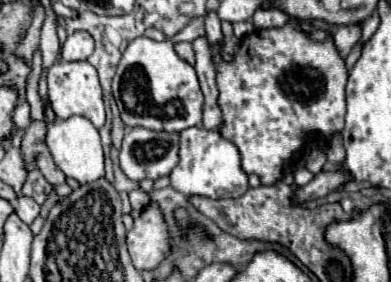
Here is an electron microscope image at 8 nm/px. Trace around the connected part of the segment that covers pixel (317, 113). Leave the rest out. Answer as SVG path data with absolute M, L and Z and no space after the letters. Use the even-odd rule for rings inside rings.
M290 20L282 28L256 30L244 36L234 62L222 62L216 66L216 82L220 92L218 104L224 120L220 134L240 150L242 170L246 174L256 174L262 184L274 184L282 178L284 162L308 142L306 134L326 140L334 132L340 132L346 116L346 80L348 72L332 42L332 36L328 36L324 42L312 42L306 34L296 30L296 20Z

